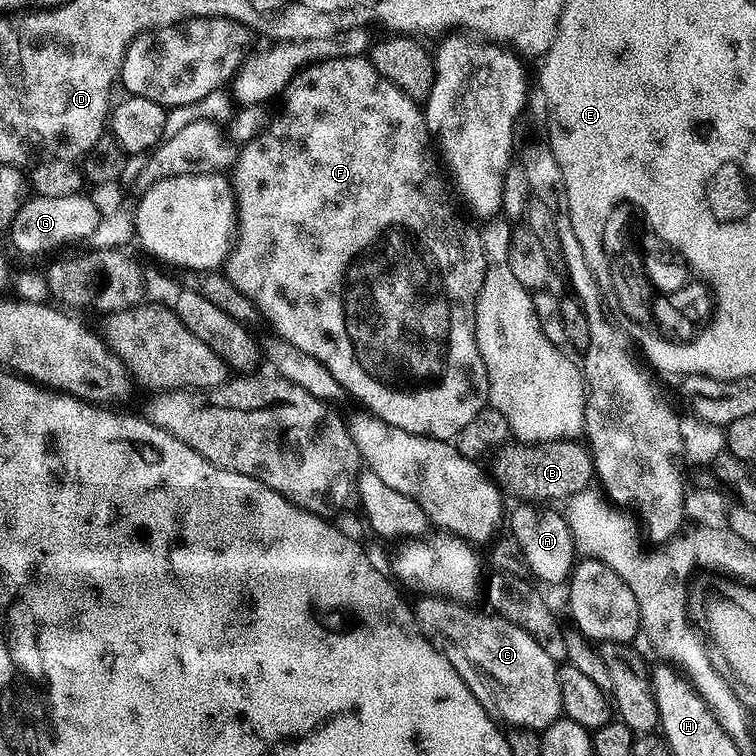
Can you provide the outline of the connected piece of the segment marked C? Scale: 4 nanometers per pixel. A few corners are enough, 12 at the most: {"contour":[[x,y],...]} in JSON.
{"contour":[[437,594],[415,624],[497,721],[562,716],[558,664],[518,626]]}

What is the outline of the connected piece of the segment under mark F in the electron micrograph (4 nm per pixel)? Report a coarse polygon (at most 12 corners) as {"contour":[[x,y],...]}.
{"contour":[[305,64],[228,280],[410,434],[489,407],[489,262],[421,105]]}

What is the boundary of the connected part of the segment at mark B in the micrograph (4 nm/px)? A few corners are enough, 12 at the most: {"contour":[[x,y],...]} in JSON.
{"contour":[[576,438],[509,442],[494,480],[524,502],[567,501],[593,483]]}

